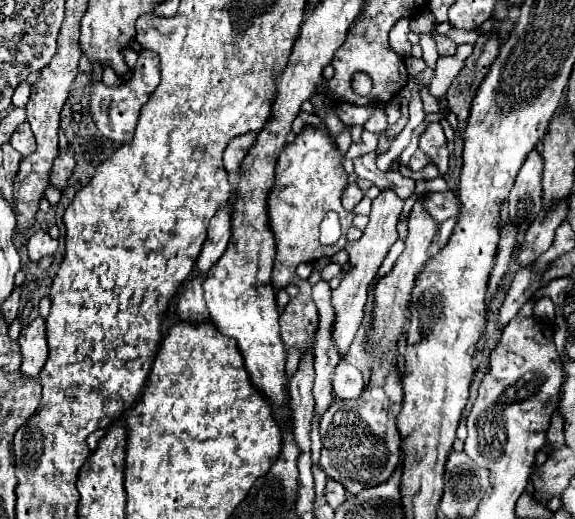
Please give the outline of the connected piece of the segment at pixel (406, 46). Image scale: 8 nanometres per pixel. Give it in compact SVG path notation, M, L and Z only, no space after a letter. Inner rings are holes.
M409 16L397 20L397 24L391 28L389 32L389 42L391 42L391 48L395 54L403 56L403 58L409 58L411 56L411 42L407 40L407 32L409 32Z

